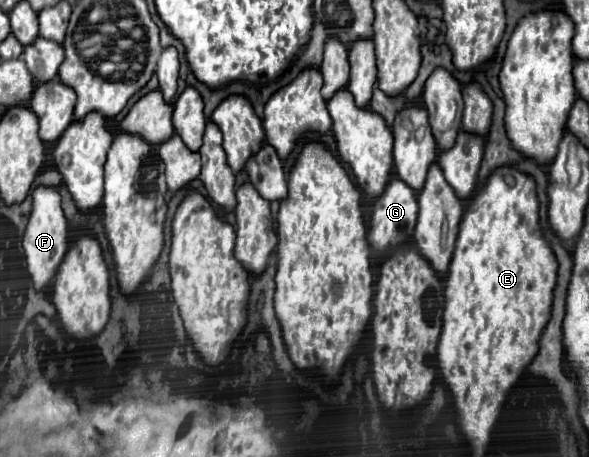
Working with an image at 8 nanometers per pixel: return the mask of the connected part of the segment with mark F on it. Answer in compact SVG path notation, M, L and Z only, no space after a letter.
M38 185L32 191L32 211L28 217L28 225L22 237L22 247L24 247L24 255L26 255L26 263L28 263L28 273L36 285L36 289L44 289L50 285L50 281L54 279L54 273L66 253L68 247L68 221L64 217L64 211L60 207L60 195L54 187L44 187Z

